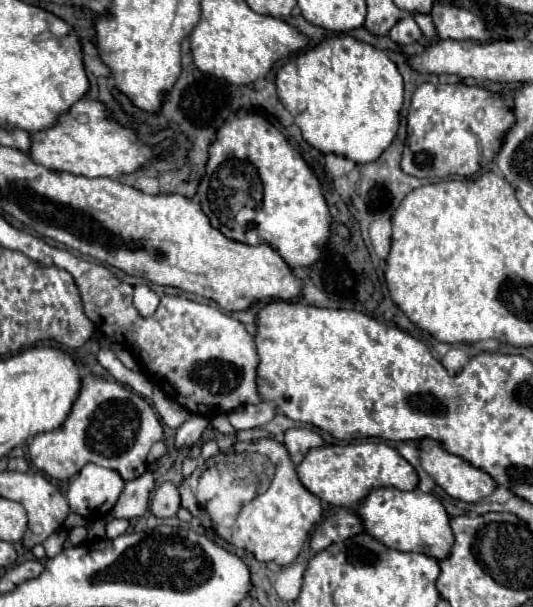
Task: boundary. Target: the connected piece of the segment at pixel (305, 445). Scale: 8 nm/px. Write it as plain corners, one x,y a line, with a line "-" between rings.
290,428
290,430
286,430
282,434
282,444
286,446
286,450
290,454
290,460
294,464
300,464
300,460
308,452
308,448
324,446
322,438
316,432
306,430
306,428

